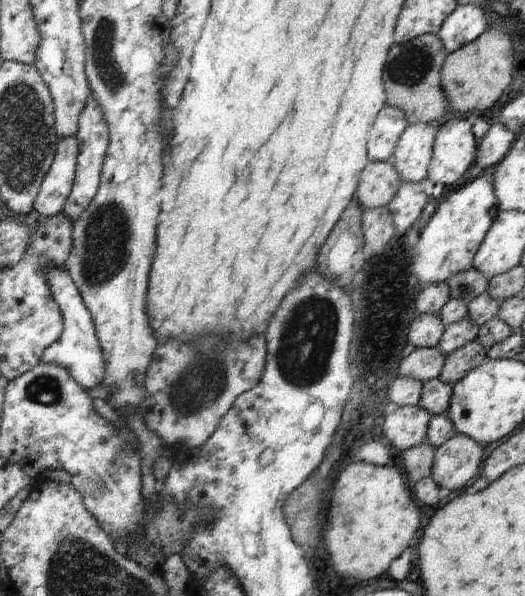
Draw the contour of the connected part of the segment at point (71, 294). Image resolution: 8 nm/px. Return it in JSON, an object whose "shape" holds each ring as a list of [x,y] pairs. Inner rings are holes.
{"shape":[[[48,268],[43,276],[50,286],[54,301],[59,305],[63,317],[63,332],[61,339],[55,341],[48,349],[44,350],[41,361],[45,364],[56,364],[66,368],[70,375],[85,390],[100,384],[105,376],[105,363],[99,339],[93,324],[93,319],[88,308],[84,305],[82,296],[74,281],[64,268]]]}

